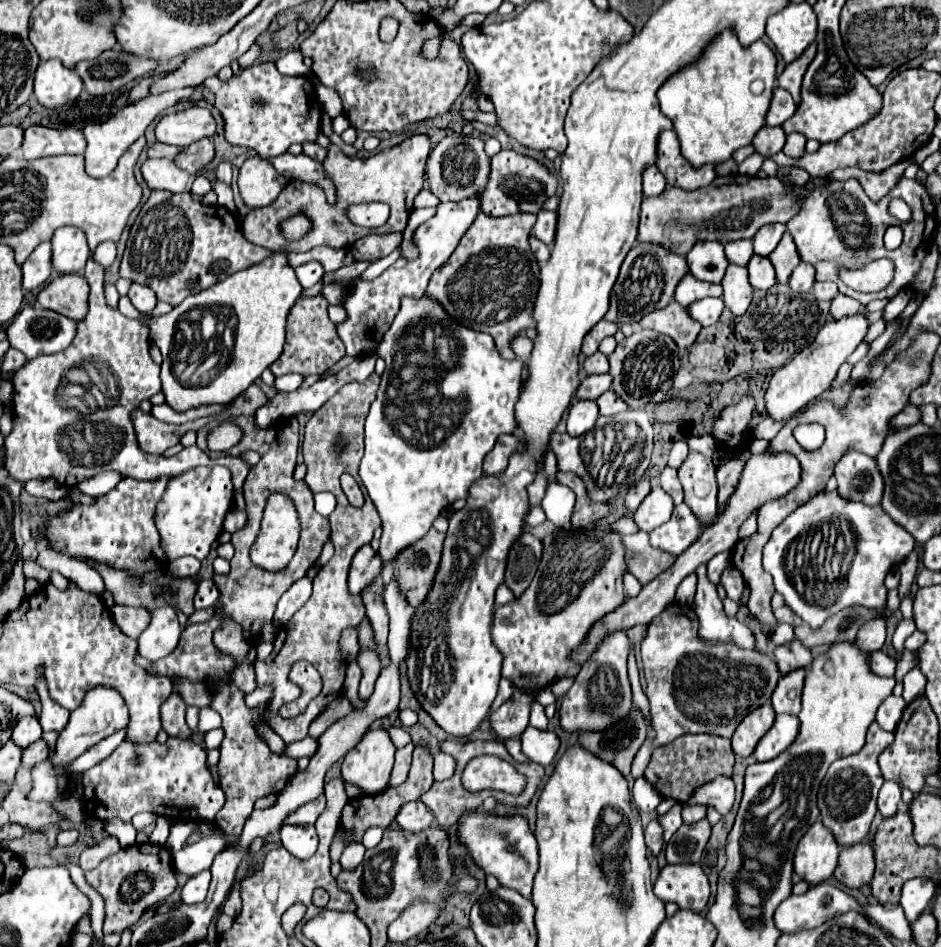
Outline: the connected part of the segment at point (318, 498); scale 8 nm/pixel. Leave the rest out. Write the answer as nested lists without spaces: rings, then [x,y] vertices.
[[[316,493],[314,501],[316,501],[316,513],[320,513],[322,517],[328,517],[336,507],[336,499],[332,493]]]

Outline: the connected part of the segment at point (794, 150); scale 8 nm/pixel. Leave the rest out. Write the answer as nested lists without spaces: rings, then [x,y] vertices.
[[[790,133],[782,153],[788,155],[788,157],[794,157],[794,159],[802,157],[804,155],[804,143],[806,143],[806,137],[802,137],[800,133]]]

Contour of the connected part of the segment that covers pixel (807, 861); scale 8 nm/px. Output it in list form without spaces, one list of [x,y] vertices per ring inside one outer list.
[[[816,821],[804,837],[798,841],[794,853],[794,873],[798,873],[808,885],[824,883],[832,877],[838,865],[838,851],[832,833]]]

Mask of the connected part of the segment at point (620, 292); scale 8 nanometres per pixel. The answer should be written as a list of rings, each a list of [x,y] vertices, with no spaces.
[[[636,243],[628,251],[628,255],[620,267],[620,275],[618,275],[612,295],[610,295],[610,309],[604,315],[604,319],[618,323],[618,325],[638,323],[644,315],[648,315],[648,311],[666,307],[672,301],[674,289],[686,273],[688,273],[688,265],[686,265],[684,257],[672,255],[670,251],[664,251],[664,247],[654,245],[654,243],[650,243],[650,245]]]

